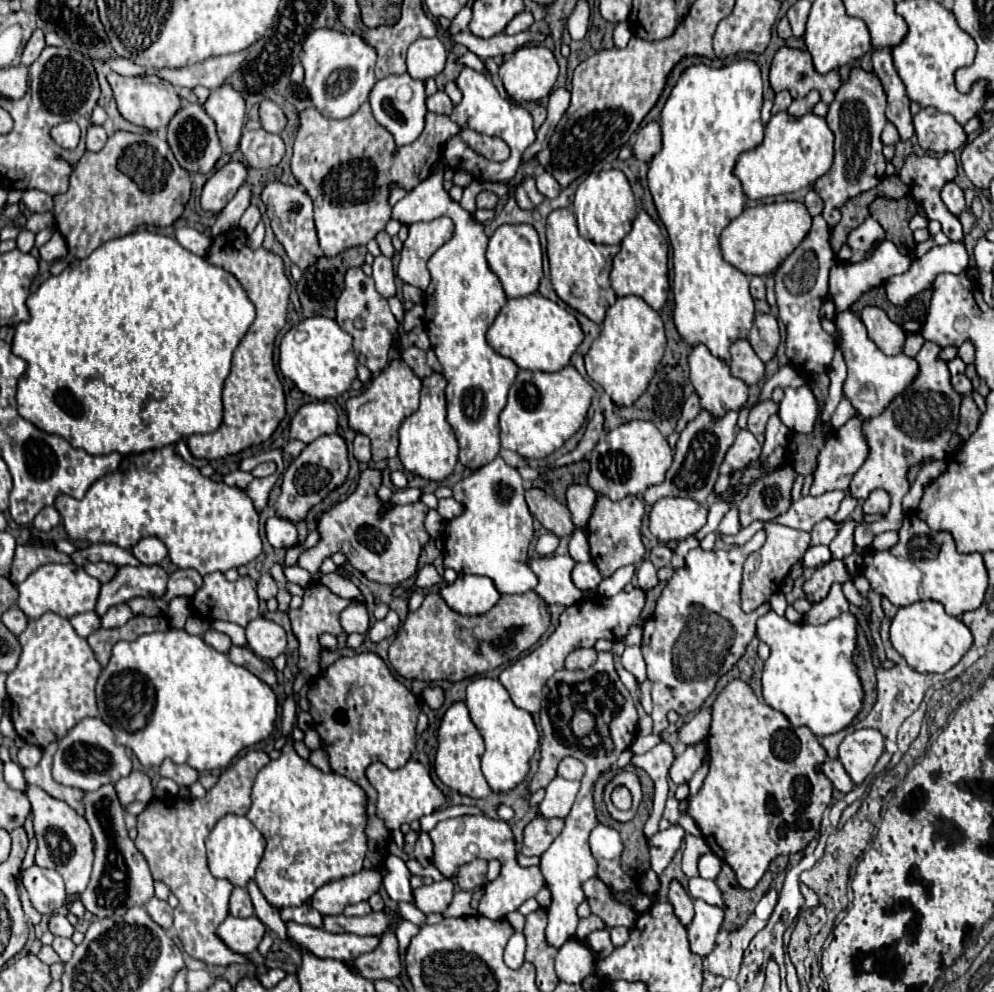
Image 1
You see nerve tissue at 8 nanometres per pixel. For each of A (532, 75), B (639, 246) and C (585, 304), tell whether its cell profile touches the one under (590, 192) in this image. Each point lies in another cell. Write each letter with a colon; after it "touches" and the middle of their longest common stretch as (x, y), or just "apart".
A: apart
B: touches (631, 227)
C: touches (586, 238)

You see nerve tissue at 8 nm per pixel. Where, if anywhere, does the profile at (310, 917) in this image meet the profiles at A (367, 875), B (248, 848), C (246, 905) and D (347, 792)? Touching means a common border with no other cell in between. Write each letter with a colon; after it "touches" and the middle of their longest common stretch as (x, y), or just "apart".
A: touches (315, 908)
B: apart
C: apart
D: touches (293, 906)

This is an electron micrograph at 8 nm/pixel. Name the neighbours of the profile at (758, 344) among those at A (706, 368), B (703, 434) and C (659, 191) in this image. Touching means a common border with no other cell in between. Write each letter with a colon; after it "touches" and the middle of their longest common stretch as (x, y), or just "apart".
A: apart
B: apart
C: touches (751, 325)

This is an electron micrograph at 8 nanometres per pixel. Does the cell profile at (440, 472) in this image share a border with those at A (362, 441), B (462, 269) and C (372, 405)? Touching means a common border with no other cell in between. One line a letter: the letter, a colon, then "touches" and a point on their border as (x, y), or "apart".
A: apart
B: touches (447, 419)
C: touches (408, 416)

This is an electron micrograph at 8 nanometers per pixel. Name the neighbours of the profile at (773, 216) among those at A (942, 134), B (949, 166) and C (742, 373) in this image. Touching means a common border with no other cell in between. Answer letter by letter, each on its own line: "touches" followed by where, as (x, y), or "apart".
A: apart
B: apart
C: apart

